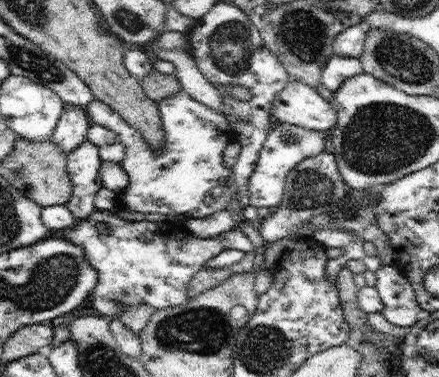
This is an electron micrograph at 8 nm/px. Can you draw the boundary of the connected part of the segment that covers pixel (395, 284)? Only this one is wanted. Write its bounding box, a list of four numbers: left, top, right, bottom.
[375,265,421,327]

